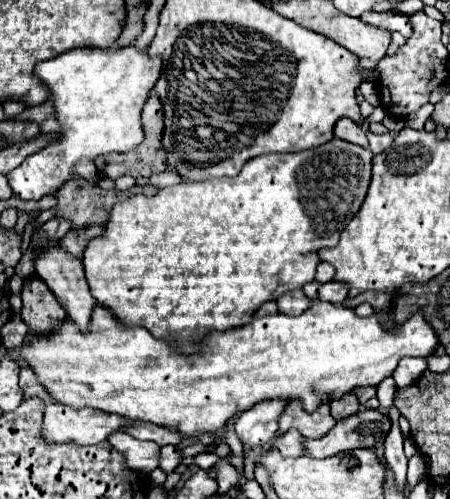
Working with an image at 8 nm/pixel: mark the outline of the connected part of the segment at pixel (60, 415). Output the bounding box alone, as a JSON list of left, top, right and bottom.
[42,403,128,445]

